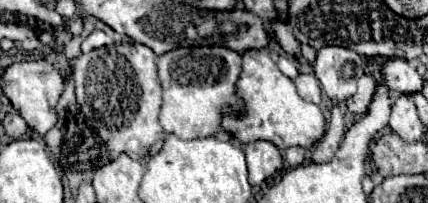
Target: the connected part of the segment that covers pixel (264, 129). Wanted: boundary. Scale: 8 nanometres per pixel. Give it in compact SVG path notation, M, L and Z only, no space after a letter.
M268 49L248 51L242 55L242 71L236 81L236 95L242 99L242 111L224 115L222 127L240 143L266 139L274 143L280 151L292 145L310 149L322 139L326 131L326 119L322 109L316 103L308 103L298 95L294 81L278 69L278 65L270 59Z

